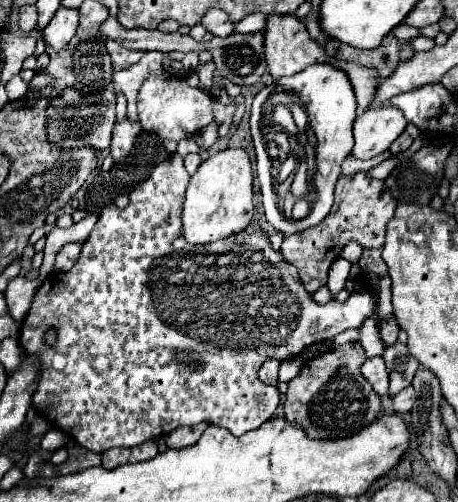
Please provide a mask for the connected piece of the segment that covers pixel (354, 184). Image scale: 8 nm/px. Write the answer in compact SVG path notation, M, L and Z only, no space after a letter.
M357 172L351 176L341 176L335 188L335 204L331 214L303 232L287 236L281 244L281 254L289 260L301 274L305 290L315 294L321 286L327 284L327 272L333 260L339 258L341 250L357 240L363 248L383 248L385 226L393 218L397 200L387 192L385 180L375 180L367 172Z

